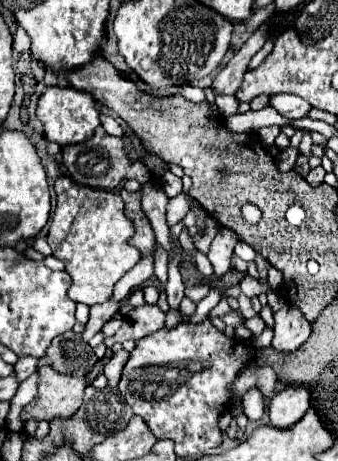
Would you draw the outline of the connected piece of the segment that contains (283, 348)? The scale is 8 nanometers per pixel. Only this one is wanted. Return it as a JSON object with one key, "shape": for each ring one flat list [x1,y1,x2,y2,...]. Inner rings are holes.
{"shape":[[284,306,280,312,274,314,276,332,270,346,278,352,294,352,300,344,304,344,310,336,312,324,300,314,294,306]]}

